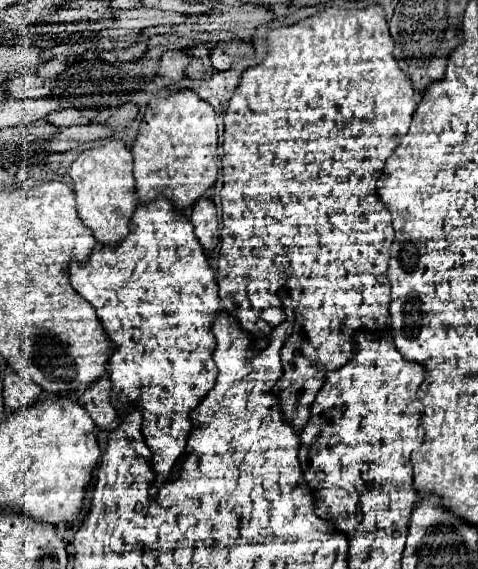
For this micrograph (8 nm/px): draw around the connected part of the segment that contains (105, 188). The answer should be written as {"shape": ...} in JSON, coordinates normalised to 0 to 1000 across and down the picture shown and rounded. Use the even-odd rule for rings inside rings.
{"shape":[[[232,243],[220,257],[165,267],[149,292],[153,334],[161,351],[161,373],[178,397],[190,401],[195,415],[211,429],[245,429],[262,408],[278,366],[287,366],[291,348],[282,348],[282,316],[278,316],[278,278],[270,260]]]}

